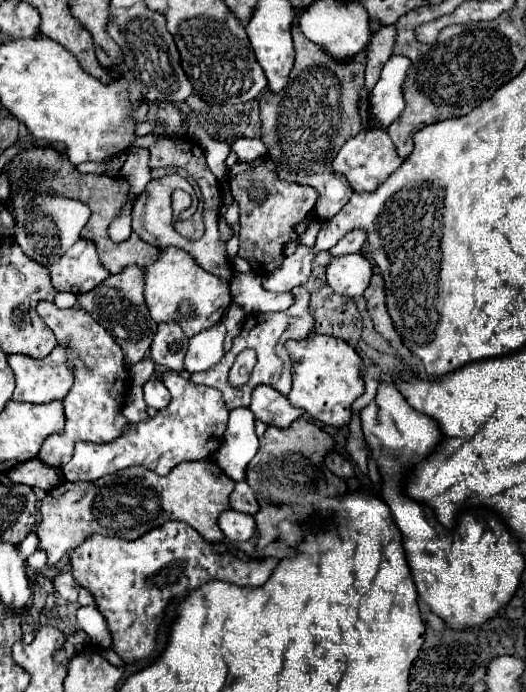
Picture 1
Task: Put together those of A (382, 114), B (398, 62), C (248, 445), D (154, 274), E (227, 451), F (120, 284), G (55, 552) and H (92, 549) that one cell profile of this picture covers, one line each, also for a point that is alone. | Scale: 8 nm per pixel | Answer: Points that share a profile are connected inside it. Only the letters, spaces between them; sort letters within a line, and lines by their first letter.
A B
C E
D
F
G
H

